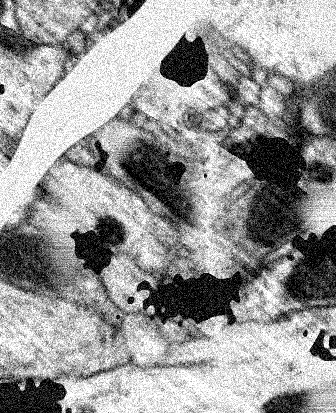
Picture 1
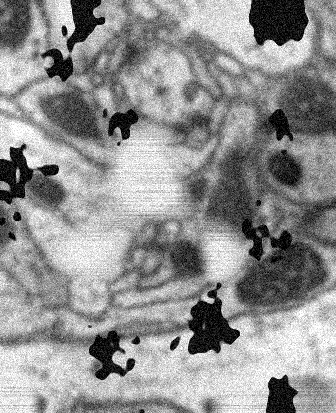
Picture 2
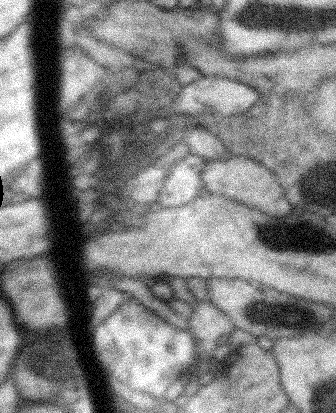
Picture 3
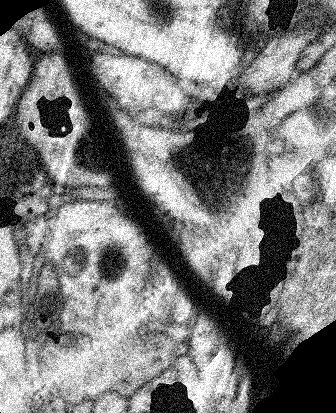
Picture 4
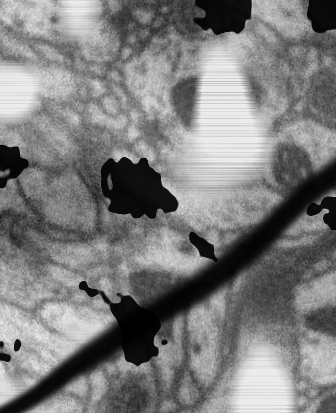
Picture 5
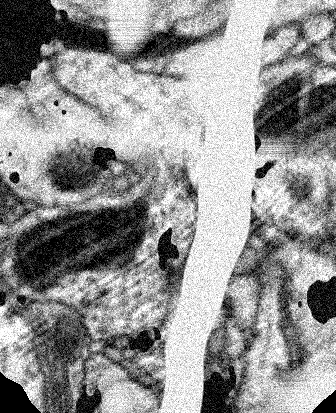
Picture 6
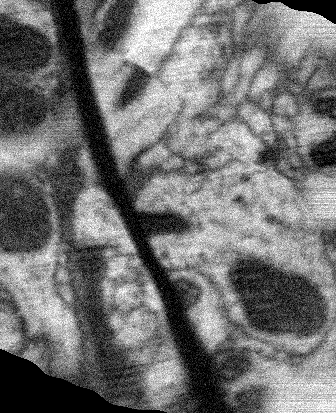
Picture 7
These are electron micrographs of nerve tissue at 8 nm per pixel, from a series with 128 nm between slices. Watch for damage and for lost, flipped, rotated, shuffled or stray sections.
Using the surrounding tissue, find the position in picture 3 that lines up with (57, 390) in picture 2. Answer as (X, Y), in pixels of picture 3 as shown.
(197, 34)

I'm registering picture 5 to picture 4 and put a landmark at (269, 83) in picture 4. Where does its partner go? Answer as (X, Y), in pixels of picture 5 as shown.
(199, 356)

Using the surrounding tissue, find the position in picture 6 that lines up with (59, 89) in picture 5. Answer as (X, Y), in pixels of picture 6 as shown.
(253, 360)

